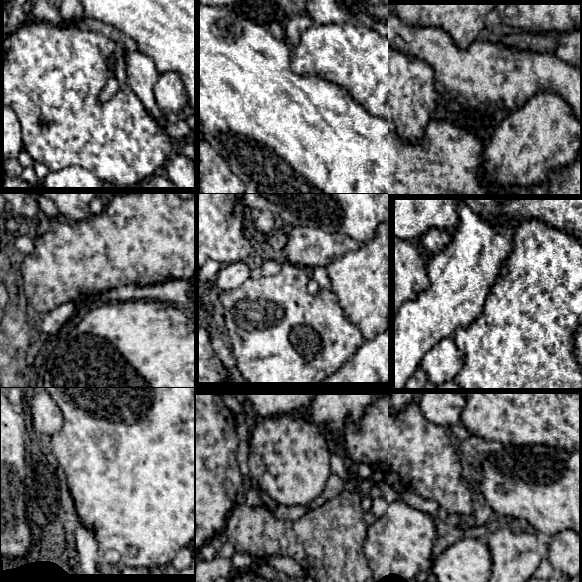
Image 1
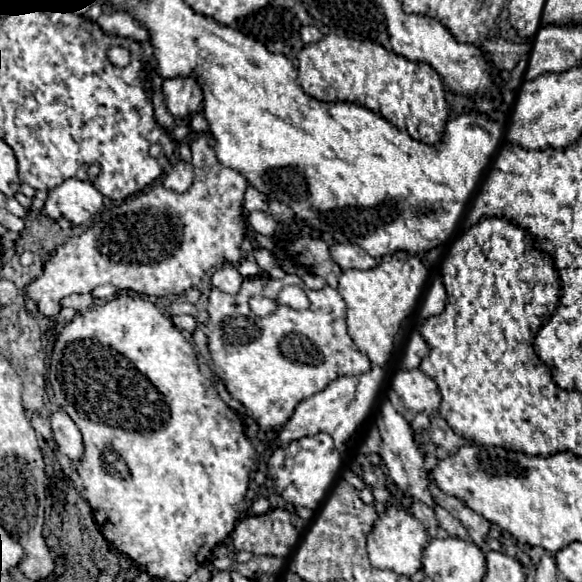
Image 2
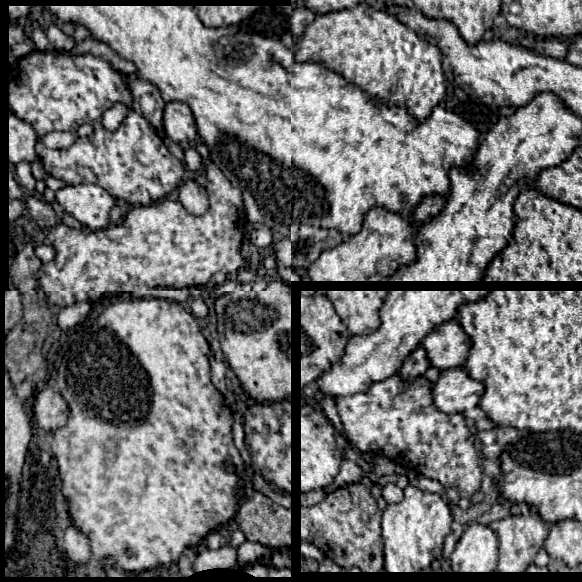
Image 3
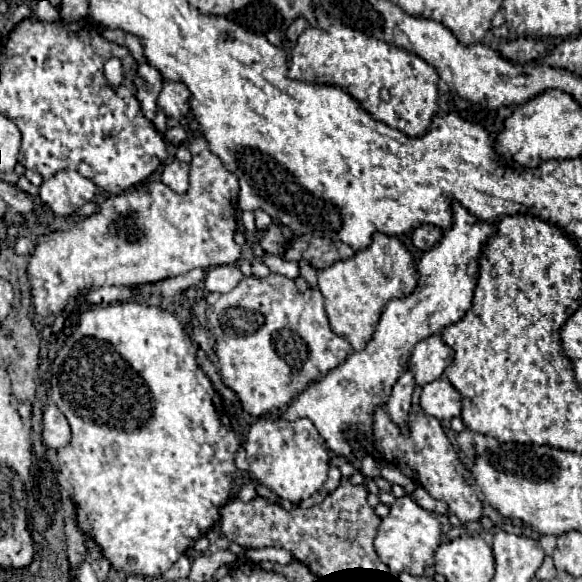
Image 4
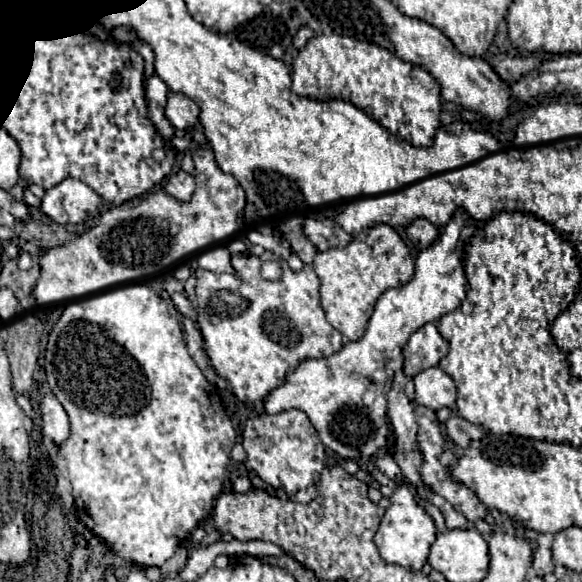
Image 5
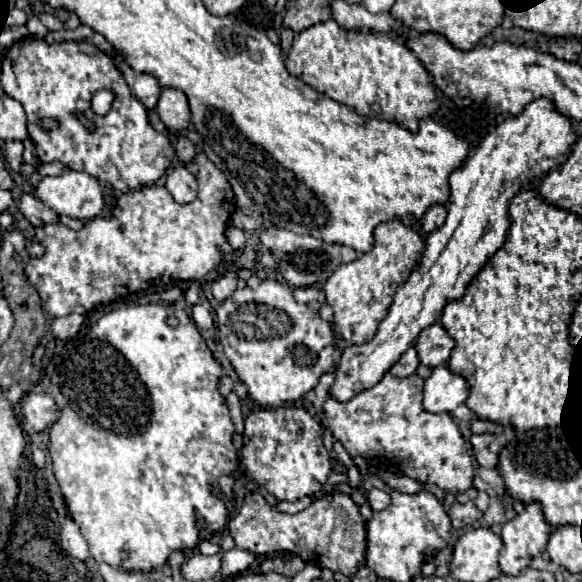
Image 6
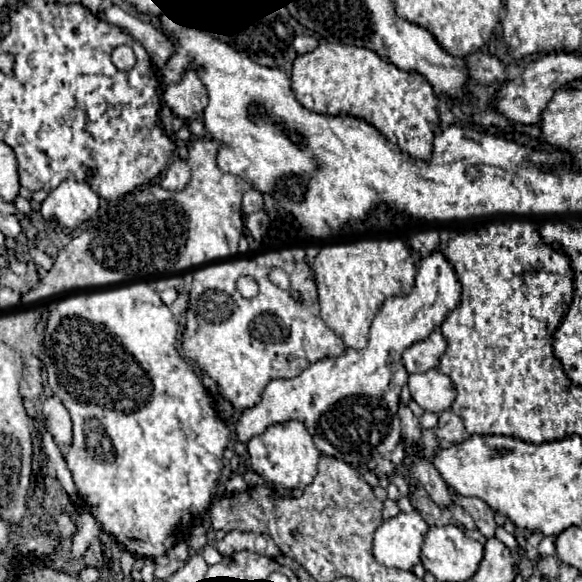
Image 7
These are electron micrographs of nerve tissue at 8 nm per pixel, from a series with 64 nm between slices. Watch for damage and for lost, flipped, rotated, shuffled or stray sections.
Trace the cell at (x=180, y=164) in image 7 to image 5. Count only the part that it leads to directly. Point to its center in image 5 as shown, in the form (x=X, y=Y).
(x=182, y=187)

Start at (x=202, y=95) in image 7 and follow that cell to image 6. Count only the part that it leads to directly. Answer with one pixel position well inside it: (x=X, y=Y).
(x=173, y=109)

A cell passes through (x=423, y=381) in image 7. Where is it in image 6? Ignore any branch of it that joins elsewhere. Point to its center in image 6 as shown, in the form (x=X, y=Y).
(x=445, y=392)

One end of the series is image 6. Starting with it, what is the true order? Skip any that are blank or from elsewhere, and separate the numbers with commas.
6, 3, 1, 4, 5, 2, 7

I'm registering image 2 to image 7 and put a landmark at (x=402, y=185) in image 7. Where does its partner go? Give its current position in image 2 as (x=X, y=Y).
(x=413, y=172)

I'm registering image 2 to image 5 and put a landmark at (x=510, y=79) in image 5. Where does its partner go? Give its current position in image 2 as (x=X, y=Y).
(x=512, y=61)

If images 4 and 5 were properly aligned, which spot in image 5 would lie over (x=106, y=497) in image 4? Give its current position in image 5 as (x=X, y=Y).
(x=104, y=490)

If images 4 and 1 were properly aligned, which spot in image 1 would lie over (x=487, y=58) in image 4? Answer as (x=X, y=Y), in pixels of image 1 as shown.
(x=481, y=56)

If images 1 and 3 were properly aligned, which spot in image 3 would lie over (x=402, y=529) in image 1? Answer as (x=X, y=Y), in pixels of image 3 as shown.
(x=418, y=516)

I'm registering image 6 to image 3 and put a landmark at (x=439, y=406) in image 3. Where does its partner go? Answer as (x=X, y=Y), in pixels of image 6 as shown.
(x=425, y=408)

